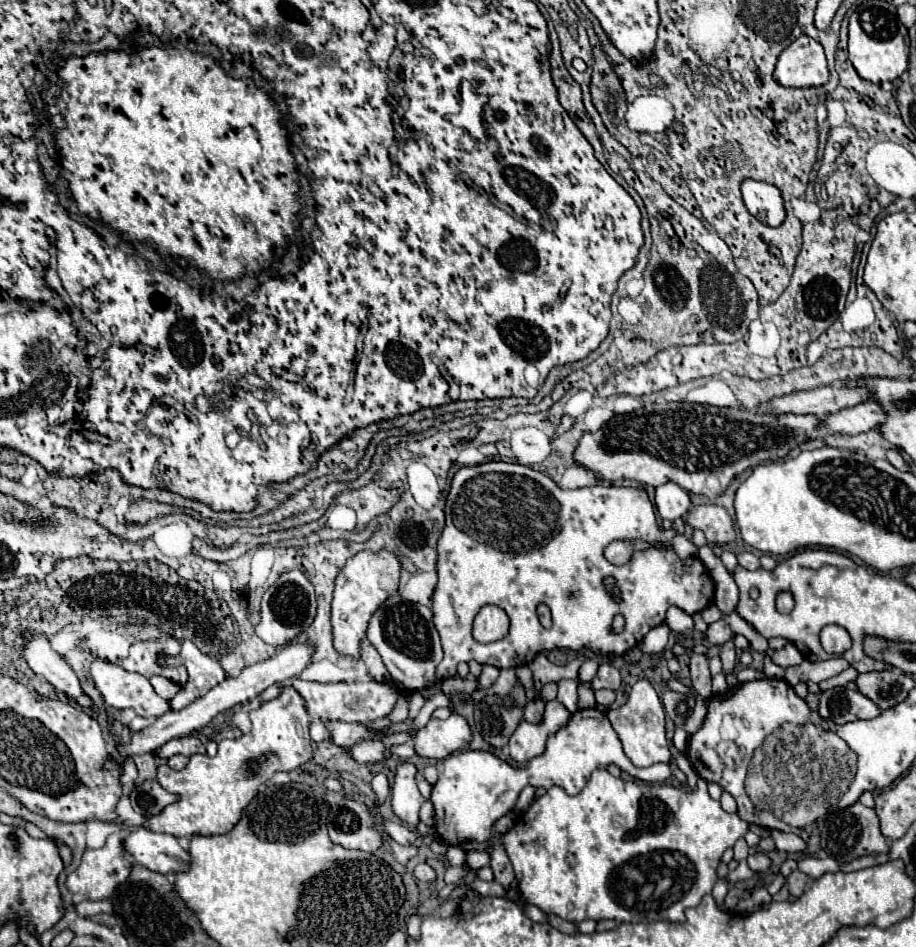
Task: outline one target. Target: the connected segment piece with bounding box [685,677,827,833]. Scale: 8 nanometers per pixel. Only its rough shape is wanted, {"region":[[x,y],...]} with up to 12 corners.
{"region":[[785,679],[715,695],[689,737],[701,779],[753,825],[793,833],[743,791],[753,749],[781,723],[827,723]]}

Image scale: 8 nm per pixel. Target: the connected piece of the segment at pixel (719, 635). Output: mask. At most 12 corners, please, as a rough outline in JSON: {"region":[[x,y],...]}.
{"region":[[725,621],[709,625],[707,641],[723,645],[735,639],[735,631]]}

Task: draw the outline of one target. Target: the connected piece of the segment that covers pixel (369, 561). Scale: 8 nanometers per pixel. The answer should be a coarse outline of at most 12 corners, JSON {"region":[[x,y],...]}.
{"region":[[363,551],[337,575],[333,647],[361,659],[375,609],[399,587],[389,551]]}

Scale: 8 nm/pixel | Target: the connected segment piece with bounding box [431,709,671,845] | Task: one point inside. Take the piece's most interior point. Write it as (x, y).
(475, 788)

